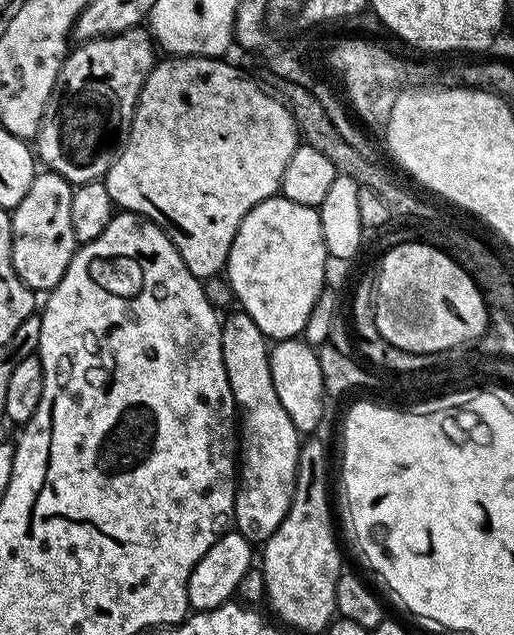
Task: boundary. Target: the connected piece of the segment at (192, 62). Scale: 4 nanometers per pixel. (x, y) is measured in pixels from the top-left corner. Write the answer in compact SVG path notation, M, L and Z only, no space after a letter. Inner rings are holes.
M177 55L163 58L156 62L155 68L151 70L141 89L135 106L135 116L131 122L131 131L119 156L107 170L105 182L109 189L109 197L116 208L127 213L138 213L144 219L163 228L163 232L173 241L177 253L181 253L181 261L185 261L189 273L193 273L201 281L208 281L207 279L213 278L218 271L220 274L226 268L235 234L243 218L261 201L276 198L280 194L279 186L281 177L285 177L285 165L289 165L289 157L293 157L293 153L300 147L301 136L299 127L282 98L270 99L257 80L250 79L241 68L226 63L228 61L226 58L210 59L204 55Z

